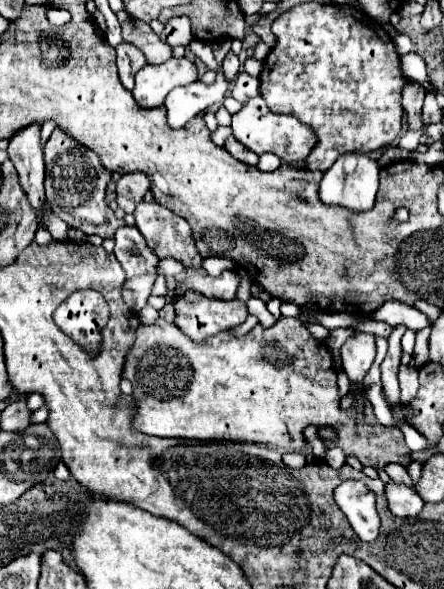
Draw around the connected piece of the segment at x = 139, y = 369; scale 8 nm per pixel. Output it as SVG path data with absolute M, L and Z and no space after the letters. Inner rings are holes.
M281 316L271 328L257 324L245 336L235 336L231 330L221 332L203 344L193 344L175 324L157 318L153 324L141 324L137 328L137 342L125 358L125 380L135 386L133 426L149 436L259 442L281 448L283 452L299 452L305 444L303 430L309 424L317 424L319 428L327 424L337 430L337 440L331 446L339 446L345 454L357 456L363 466L383 468L389 462L401 466L411 462L401 430L381 426L365 394L357 398L353 408L339 408L337 374L333 370L331 352L325 344L321 348L321 342L317 342L297 318Z

